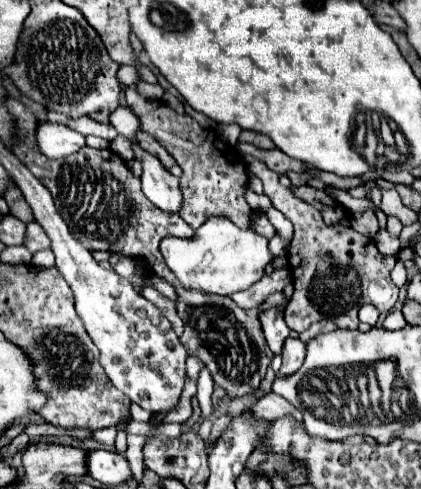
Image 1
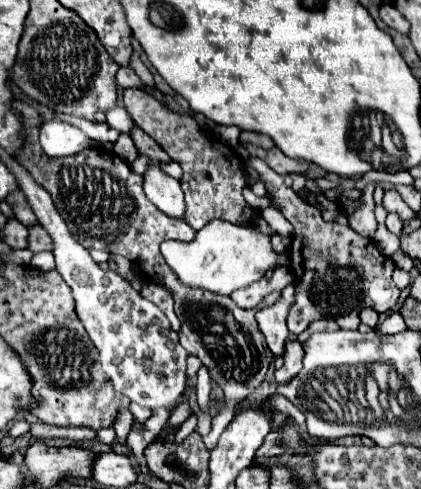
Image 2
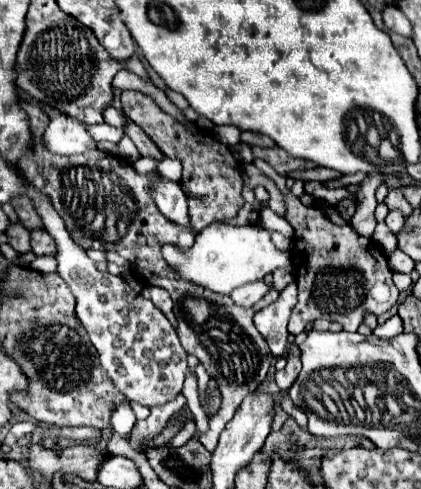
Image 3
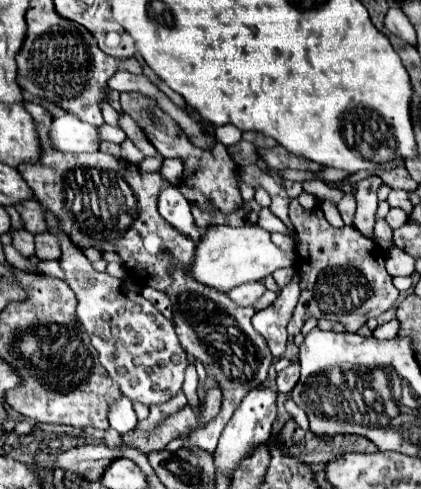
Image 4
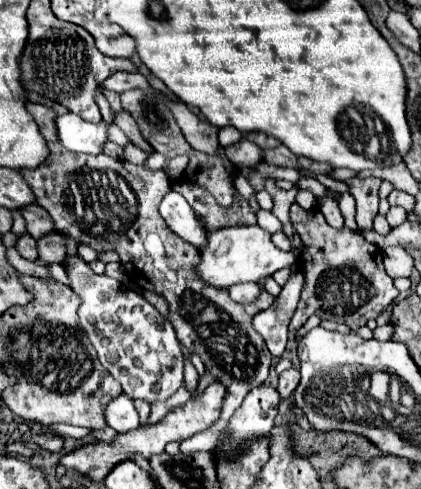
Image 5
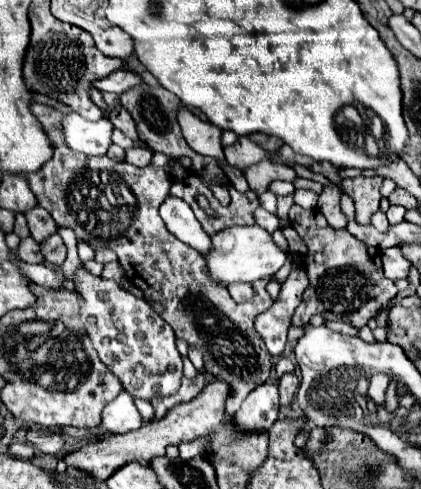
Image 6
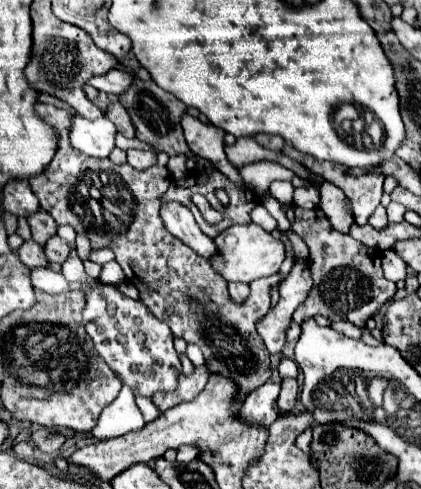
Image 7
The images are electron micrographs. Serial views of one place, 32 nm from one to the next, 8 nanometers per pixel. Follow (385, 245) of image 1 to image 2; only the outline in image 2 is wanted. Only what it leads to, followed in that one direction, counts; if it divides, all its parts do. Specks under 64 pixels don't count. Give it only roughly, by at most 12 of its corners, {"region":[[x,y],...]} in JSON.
{"region":[[378,226],[374,242],[384,256],[400,250],[400,238]]}

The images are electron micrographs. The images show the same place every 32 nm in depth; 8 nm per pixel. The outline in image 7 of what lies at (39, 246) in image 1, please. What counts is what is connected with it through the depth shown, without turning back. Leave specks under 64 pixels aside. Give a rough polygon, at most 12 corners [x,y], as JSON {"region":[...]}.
{"region":[[58,234],[44,244],[50,264],[64,264],[70,252]]}

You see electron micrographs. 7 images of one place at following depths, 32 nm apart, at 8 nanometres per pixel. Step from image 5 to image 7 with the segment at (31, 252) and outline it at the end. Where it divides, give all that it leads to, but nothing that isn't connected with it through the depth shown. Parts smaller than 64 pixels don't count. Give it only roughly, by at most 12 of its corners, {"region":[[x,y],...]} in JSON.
{"region":[[34,240],[18,248],[26,266],[48,266],[44,250]]}

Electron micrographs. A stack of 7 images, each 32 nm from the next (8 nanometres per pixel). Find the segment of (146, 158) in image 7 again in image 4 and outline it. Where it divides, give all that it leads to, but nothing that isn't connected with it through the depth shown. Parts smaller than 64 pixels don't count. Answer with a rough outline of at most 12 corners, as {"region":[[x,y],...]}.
{"region":[[128,138],[120,144],[122,158],[130,164],[144,160],[144,154]]}

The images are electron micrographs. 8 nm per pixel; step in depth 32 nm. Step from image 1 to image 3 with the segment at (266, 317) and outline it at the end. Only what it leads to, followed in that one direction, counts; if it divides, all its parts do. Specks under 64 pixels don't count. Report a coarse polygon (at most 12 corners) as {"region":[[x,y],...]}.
{"region":[[296,284],[254,314],[254,324],[276,358],[286,354],[286,324]]}

